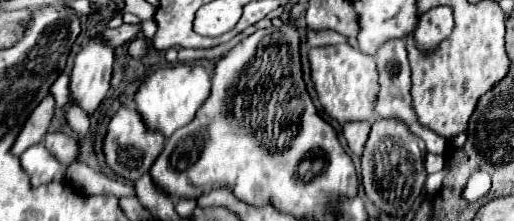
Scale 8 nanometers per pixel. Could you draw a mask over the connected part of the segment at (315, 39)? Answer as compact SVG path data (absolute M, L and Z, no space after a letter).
M309 32L307 42L309 42L309 46L325 46L325 44L339 44L339 42L345 42L345 38L339 36L339 34L333 34L333 32L319 32L319 34Z

